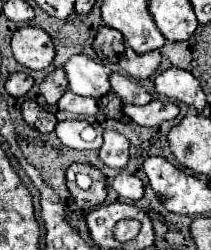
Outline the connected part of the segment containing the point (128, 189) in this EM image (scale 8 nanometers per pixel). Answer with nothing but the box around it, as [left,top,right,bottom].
[112,170,144,200]

